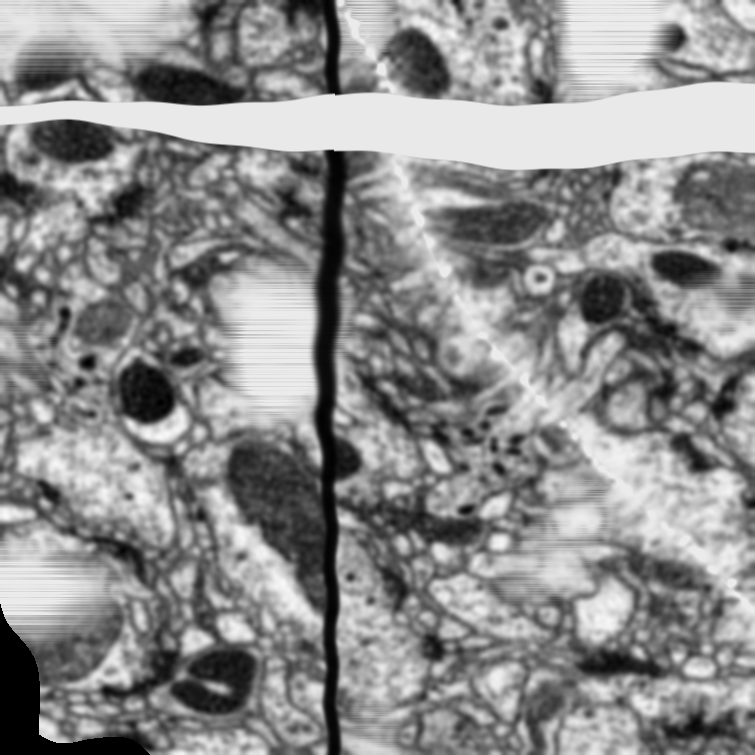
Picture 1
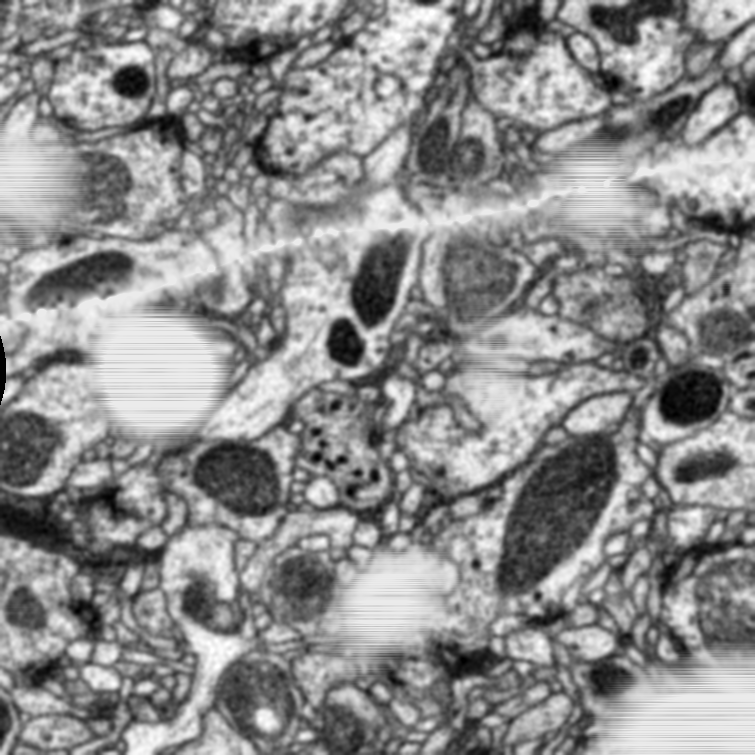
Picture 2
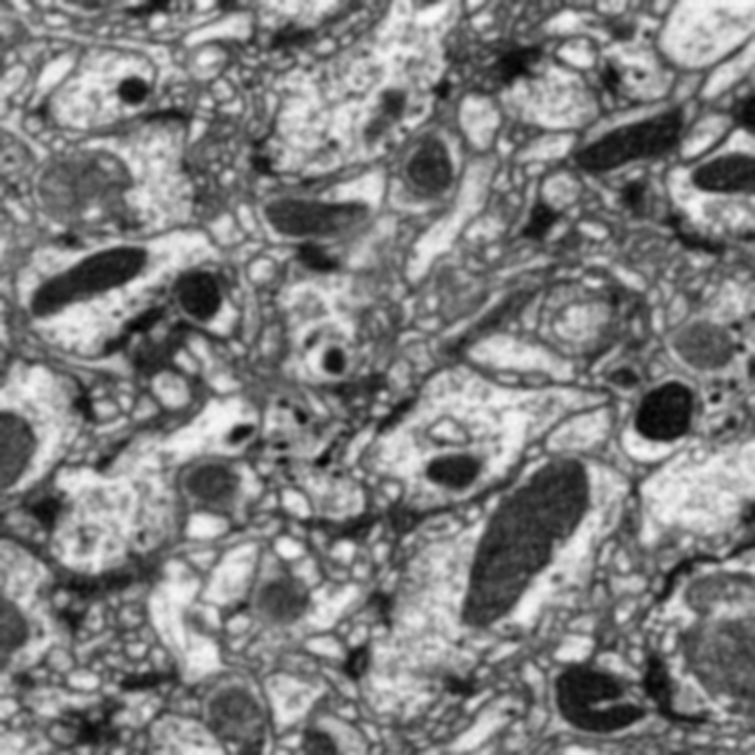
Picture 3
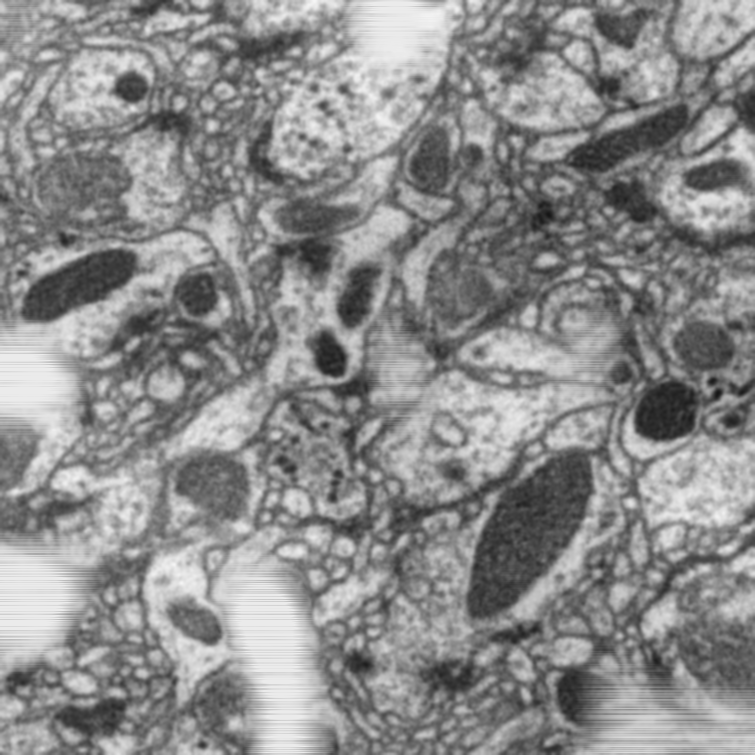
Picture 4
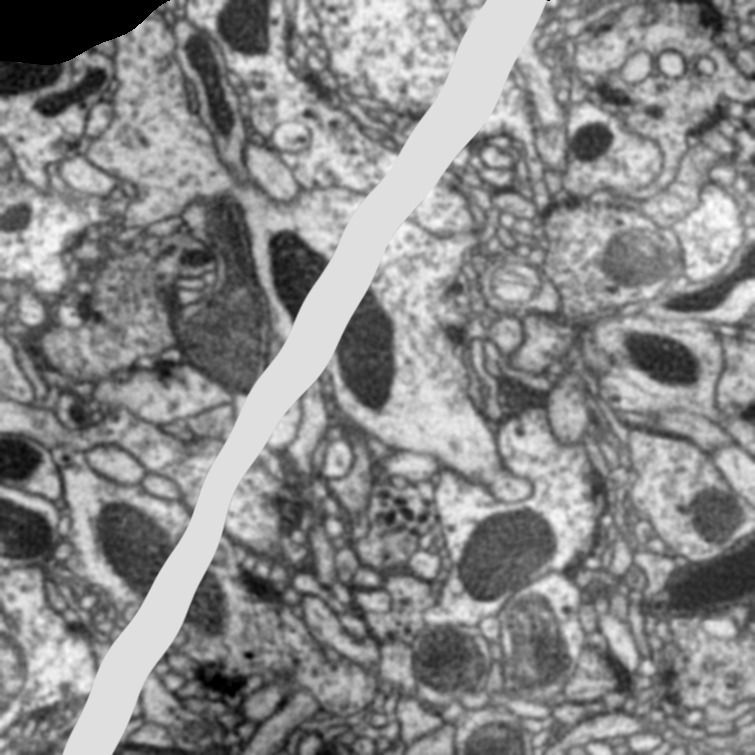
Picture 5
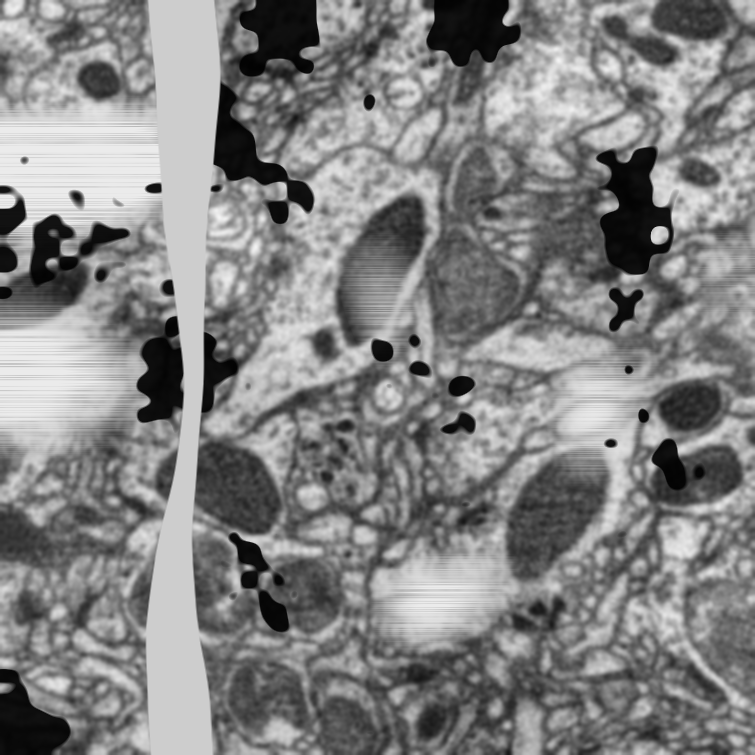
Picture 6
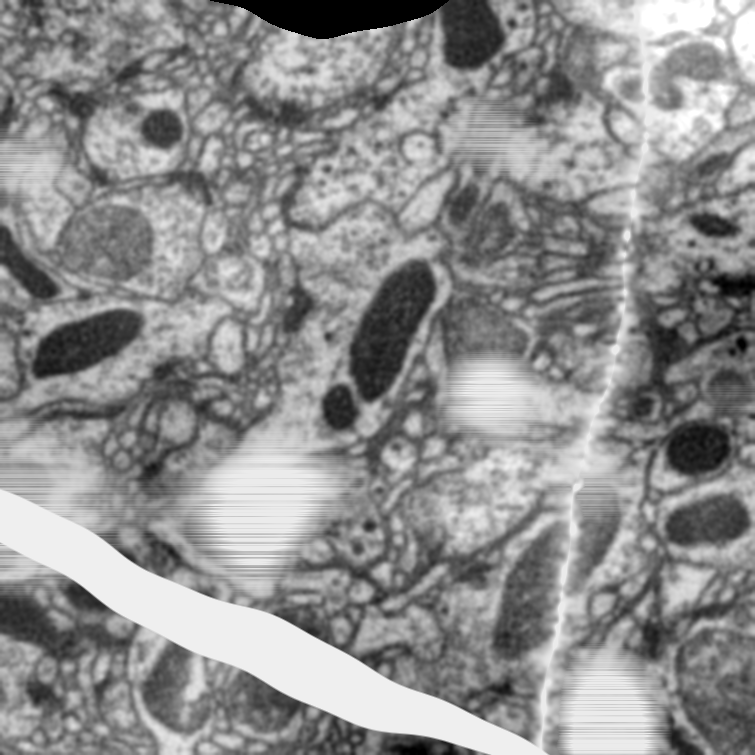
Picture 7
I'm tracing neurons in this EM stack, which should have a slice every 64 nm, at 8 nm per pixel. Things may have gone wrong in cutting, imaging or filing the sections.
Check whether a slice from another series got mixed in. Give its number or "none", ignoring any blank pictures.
none

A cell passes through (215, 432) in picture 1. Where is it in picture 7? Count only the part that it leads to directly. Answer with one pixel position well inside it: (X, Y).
(604, 459)

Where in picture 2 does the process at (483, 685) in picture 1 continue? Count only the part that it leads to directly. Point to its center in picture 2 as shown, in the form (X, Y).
(317, 674)

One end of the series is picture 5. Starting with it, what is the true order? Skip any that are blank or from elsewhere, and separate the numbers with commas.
5, 6, 7, 2, 4, 3, 1

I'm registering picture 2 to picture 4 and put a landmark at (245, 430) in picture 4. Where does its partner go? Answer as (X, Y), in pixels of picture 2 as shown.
(266, 422)

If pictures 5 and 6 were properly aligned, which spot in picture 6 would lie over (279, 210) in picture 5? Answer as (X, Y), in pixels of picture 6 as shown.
(415, 167)

